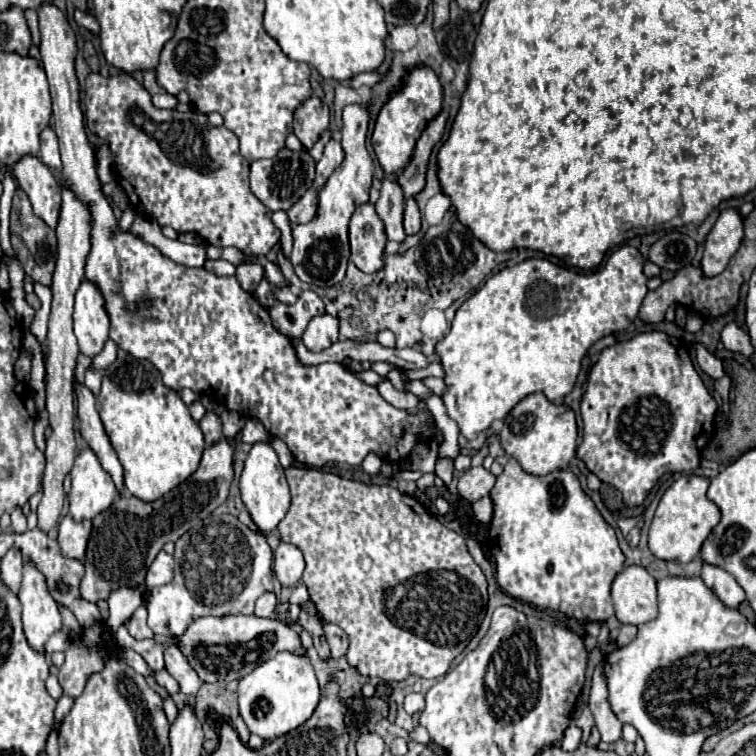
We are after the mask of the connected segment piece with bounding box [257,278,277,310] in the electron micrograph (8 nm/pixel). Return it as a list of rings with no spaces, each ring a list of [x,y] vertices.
[[[263,278],[261,280],[261,284],[259,284],[259,288],[257,288],[257,300],[259,300],[259,304],[263,304],[263,308],[271,308],[277,300],[275,300],[275,296],[273,296],[273,292],[271,292],[271,286],[269,286],[269,282]]]

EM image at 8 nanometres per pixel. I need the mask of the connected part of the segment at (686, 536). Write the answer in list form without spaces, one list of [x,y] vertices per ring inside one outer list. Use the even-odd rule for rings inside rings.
[[[691,474],[675,480],[671,488],[663,494],[649,528],[649,550],[653,552],[655,558],[687,564],[699,554],[701,544],[721,518],[719,508],[705,496],[707,486],[709,486],[707,478]]]

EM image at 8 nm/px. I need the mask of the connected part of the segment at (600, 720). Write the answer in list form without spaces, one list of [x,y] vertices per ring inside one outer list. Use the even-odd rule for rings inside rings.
[[[597,666],[593,672],[593,684],[591,684],[591,694],[589,694],[589,710],[595,718],[595,726],[601,734],[601,742],[613,744],[621,738],[621,722],[613,714],[607,702],[607,682],[603,668]]]

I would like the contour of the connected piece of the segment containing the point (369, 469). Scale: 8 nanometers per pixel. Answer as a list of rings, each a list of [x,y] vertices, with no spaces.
[[[371,452],[371,454],[367,454],[365,456],[365,460],[363,460],[363,470],[367,472],[367,474],[379,474],[379,468],[381,468],[381,464],[383,464],[383,460],[381,460],[381,456],[379,454],[375,454],[375,452]]]

